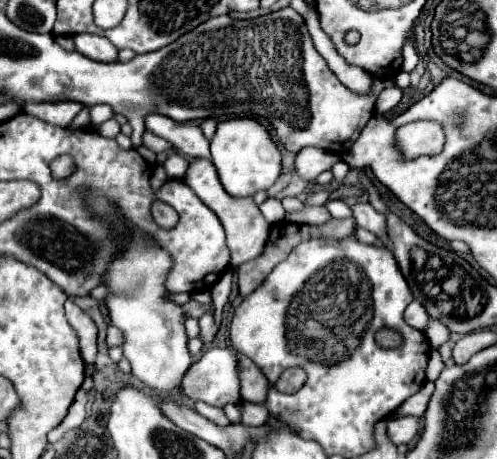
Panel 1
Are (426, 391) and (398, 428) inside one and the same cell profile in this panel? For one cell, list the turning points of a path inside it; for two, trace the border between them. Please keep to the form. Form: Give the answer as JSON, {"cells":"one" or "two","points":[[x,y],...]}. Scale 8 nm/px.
{"cells":"two","points":[[393,417],[397,418],[404,416],[415,416],[422,418]]}

